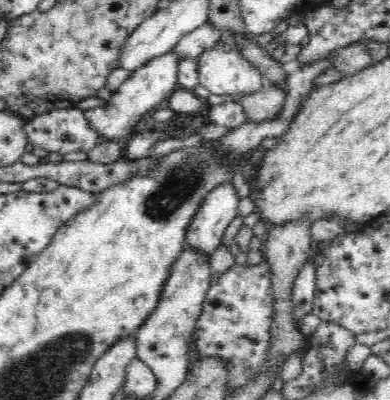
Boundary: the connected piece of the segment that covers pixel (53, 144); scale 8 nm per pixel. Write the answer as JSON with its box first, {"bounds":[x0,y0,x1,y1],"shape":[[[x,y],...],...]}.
{"bounds":[24,106,101,155],"shape":[[[76,106],[55,109],[51,110],[51,112],[37,115],[26,121],[24,129],[25,133],[27,133],[28,142],[35,147],[45,149],[48,153],[66,155],[84,152],[88,154],[101,142],[101,136],[90,128],[89,121],[85,118],[84,110]]]}

